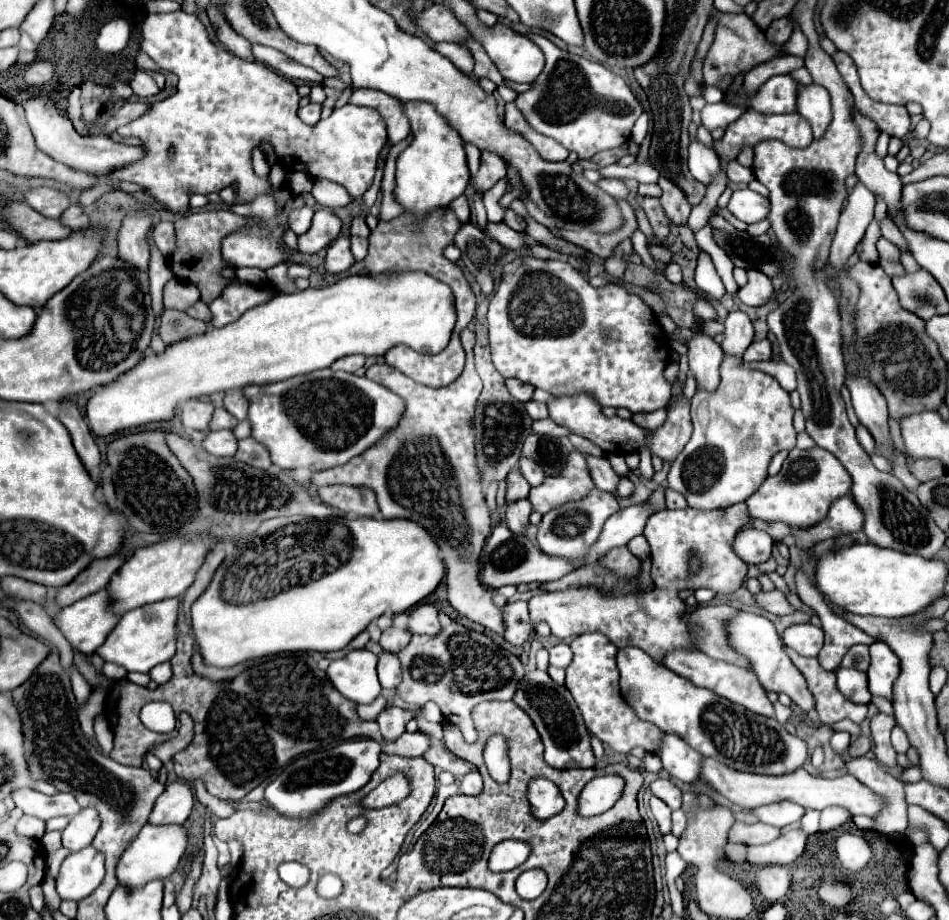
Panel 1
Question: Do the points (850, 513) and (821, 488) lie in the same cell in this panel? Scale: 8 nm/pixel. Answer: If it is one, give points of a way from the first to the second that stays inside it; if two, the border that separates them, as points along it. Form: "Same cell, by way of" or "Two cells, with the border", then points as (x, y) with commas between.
Two cells, with the border (791, 528), (809, 529), (810, 526), (815, 526), (817, 523), (820, 523), (827, 516), (829, 507), (835, 499), (850, 494)

